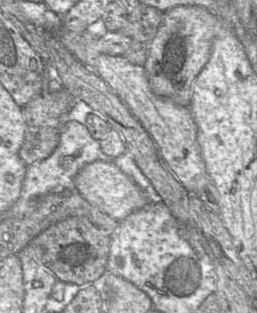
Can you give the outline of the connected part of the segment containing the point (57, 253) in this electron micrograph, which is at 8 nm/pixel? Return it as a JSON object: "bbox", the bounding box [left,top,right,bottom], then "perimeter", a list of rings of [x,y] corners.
{"bbox":[32,216,111,284],"perimeter":[[[73,216],[42,231],[32,241],[32,252],[58,281],[92,284],[107,271],[110,242],[111,237],[103,234],[87,217]]]}

